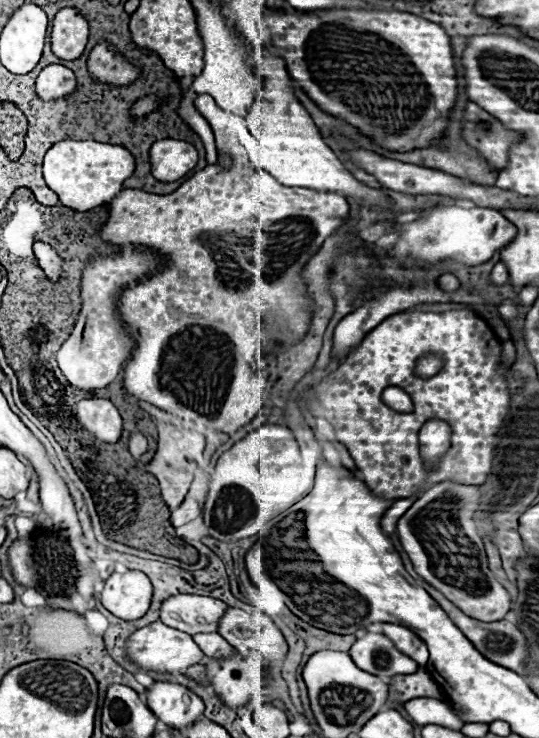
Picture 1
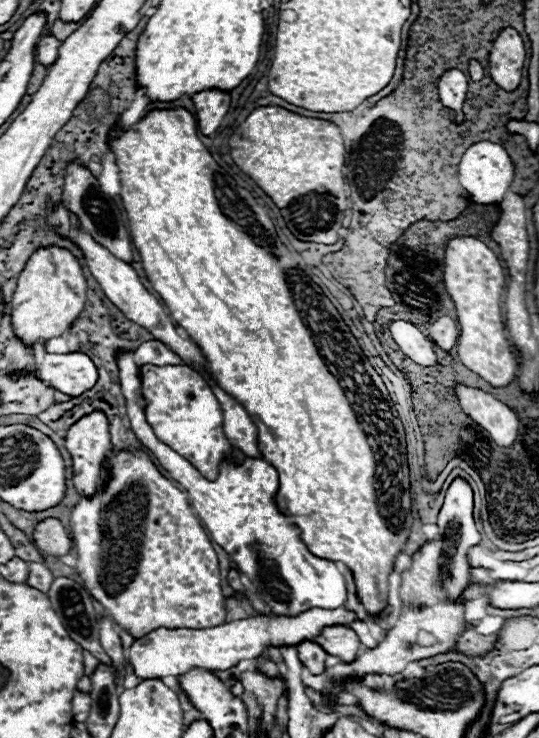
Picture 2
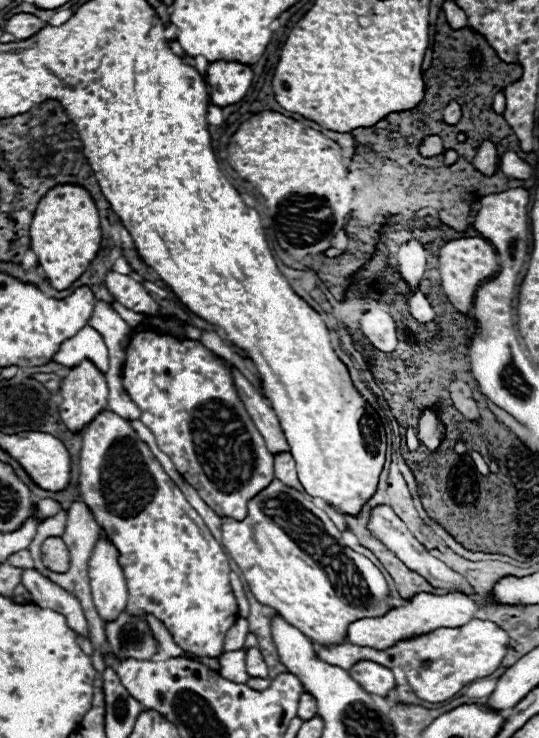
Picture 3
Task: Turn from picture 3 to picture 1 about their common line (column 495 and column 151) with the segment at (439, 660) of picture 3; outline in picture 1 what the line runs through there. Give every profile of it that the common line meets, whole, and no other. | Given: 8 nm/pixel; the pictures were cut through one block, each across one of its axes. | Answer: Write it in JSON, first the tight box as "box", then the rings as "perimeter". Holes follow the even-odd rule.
{"box":[124,620,204,674],"perimeter":[[[160,620],[130,634],[130,638],[124,644],[124,652],[126,652],[126,658],[132,660],[132,664],[136,664],[138,668],[160,672],[160,674],[164,674],[164,672],[184,674],[190,666],[198,664],[204,658],[204,652],[194,644],[190,634],[172,630],[170,626],[164,626]]]}

